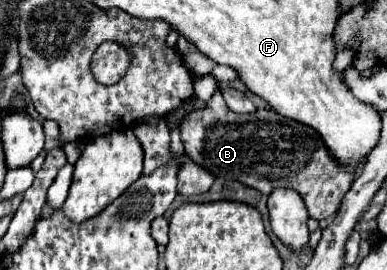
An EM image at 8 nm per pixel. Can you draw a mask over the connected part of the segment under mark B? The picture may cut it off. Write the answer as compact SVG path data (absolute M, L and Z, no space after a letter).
M219 91L205 109L191 111L183 117L179 133L185 155L215 177L235 179L265 195L275 187L295 189L315 219L327 219L337 213L343 195L357 175L355 167L345 167L331 155L315 129L287 119L273 109L261 109L249 115L233 113Z

